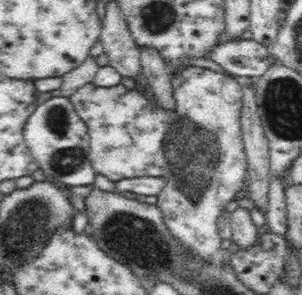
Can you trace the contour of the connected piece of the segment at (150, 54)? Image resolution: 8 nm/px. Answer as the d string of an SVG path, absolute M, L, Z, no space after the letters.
M139 48L143 73L154 92L160 108L175 108L174 90L171 86L172 71L164 64L164 58L154 48Z

